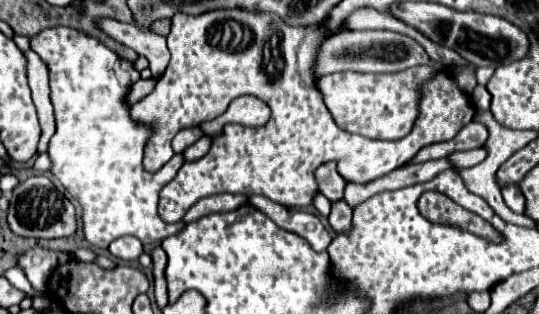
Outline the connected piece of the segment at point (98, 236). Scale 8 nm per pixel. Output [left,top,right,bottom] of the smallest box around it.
[31,27,185,249]

